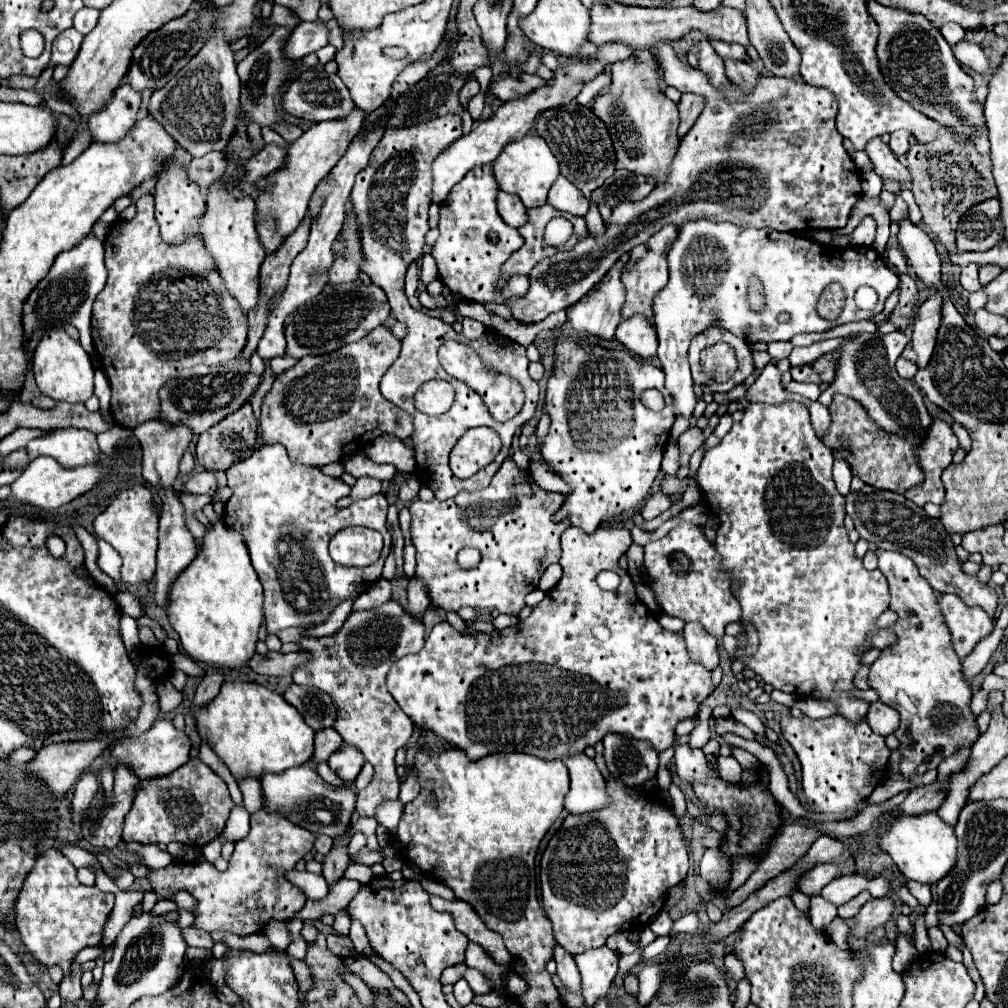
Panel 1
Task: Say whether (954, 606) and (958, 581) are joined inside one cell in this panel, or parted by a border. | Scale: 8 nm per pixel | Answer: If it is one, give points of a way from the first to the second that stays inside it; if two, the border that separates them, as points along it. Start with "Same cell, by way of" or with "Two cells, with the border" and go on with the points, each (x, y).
Two cells, with the border (939, 594), (958, 593), (958, 595), (969, 606), (980, 606), (981, 608), (984, 608), (984, 611), (987, 611), (987, 614), (989, 616), (994, 617)

